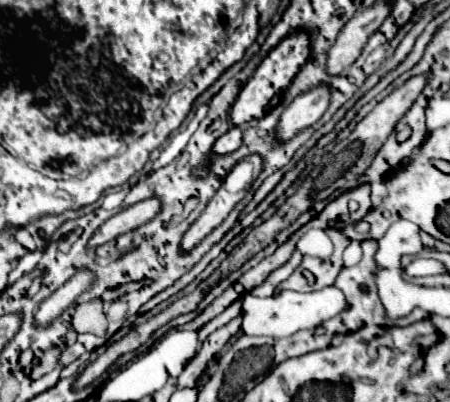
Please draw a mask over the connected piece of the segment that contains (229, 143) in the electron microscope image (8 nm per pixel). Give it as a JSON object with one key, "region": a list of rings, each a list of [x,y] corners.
{"region":[[[231,127],[225,135],[221,135],[213,147],[213,153],[231,153],[235,149],[239,149],[239,145],[243,143],[243,131],[241,127]]]}

